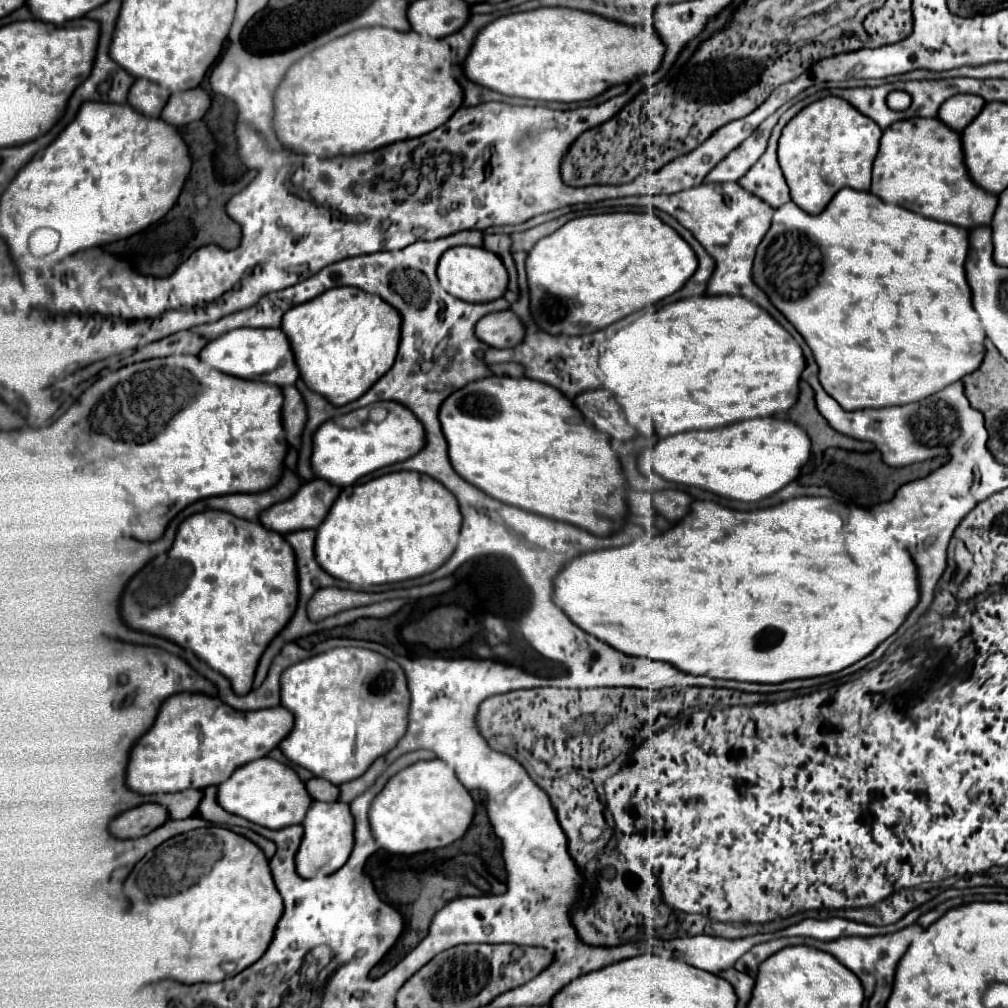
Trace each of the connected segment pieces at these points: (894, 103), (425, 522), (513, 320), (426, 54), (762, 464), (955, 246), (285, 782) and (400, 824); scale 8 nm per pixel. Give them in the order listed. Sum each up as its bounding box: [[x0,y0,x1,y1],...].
[[888,91,910,111],[316,471,462,585],[476,311,526,349],[274,27,464,157],[638,417,810,501],[752,189,986,411],[218,757,312,829],[370,759,476,855]]

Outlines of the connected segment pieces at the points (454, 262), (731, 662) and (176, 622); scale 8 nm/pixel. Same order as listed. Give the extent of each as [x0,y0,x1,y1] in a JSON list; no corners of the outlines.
[[438,247,508,303],[554,497,920,683],[122,511,298,695]]

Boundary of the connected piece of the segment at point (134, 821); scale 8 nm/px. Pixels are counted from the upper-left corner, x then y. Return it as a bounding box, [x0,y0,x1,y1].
[110,803,170,839]

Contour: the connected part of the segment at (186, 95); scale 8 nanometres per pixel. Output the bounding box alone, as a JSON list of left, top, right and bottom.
[162,87,212,127]

